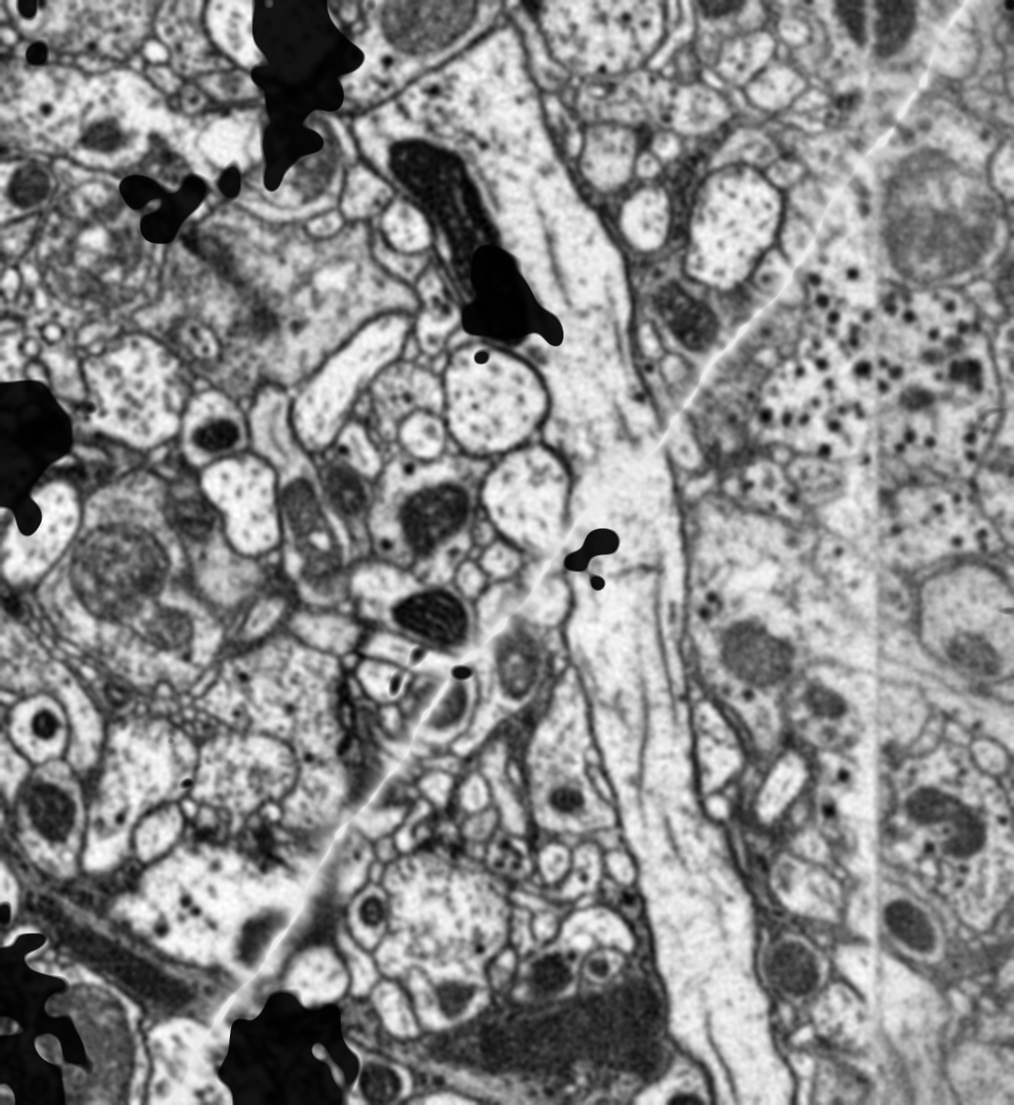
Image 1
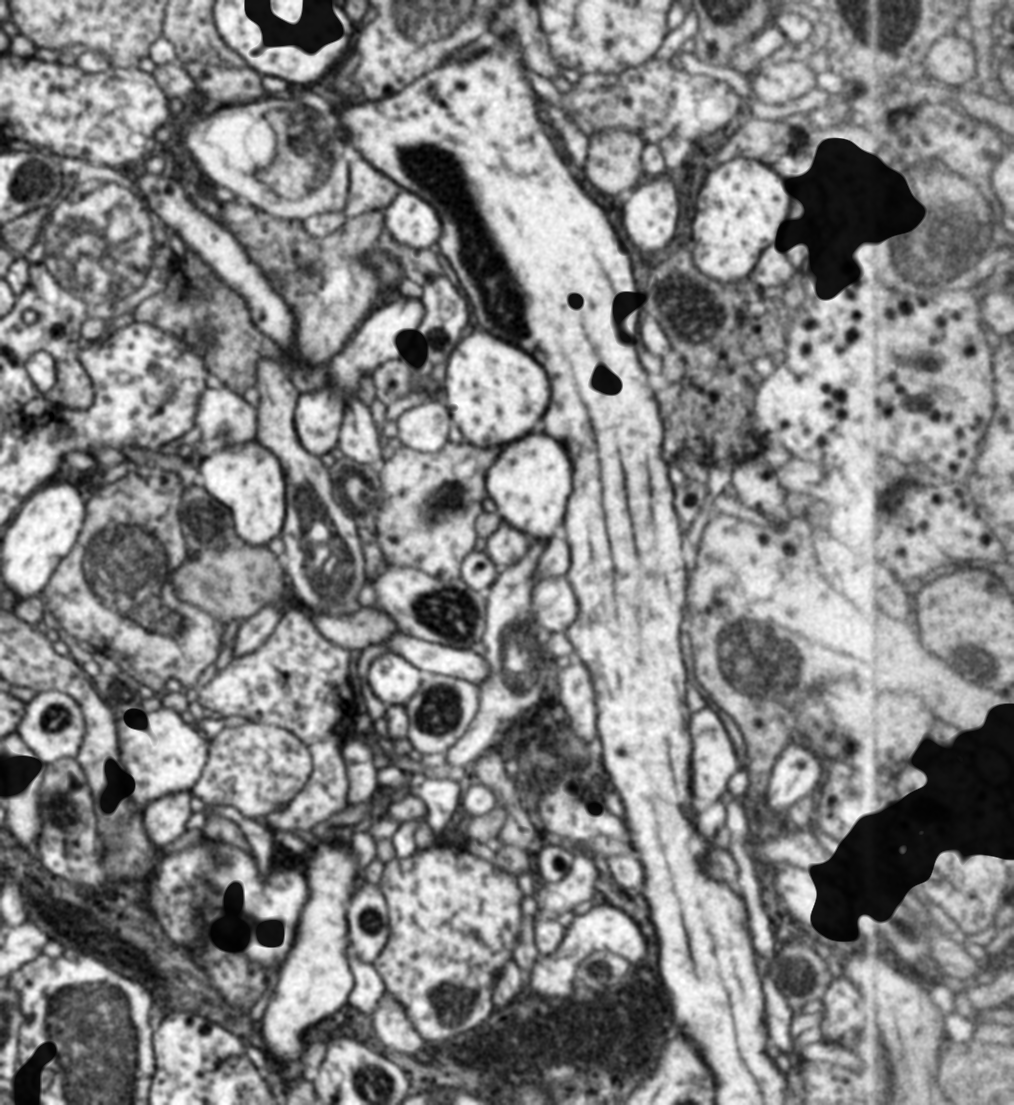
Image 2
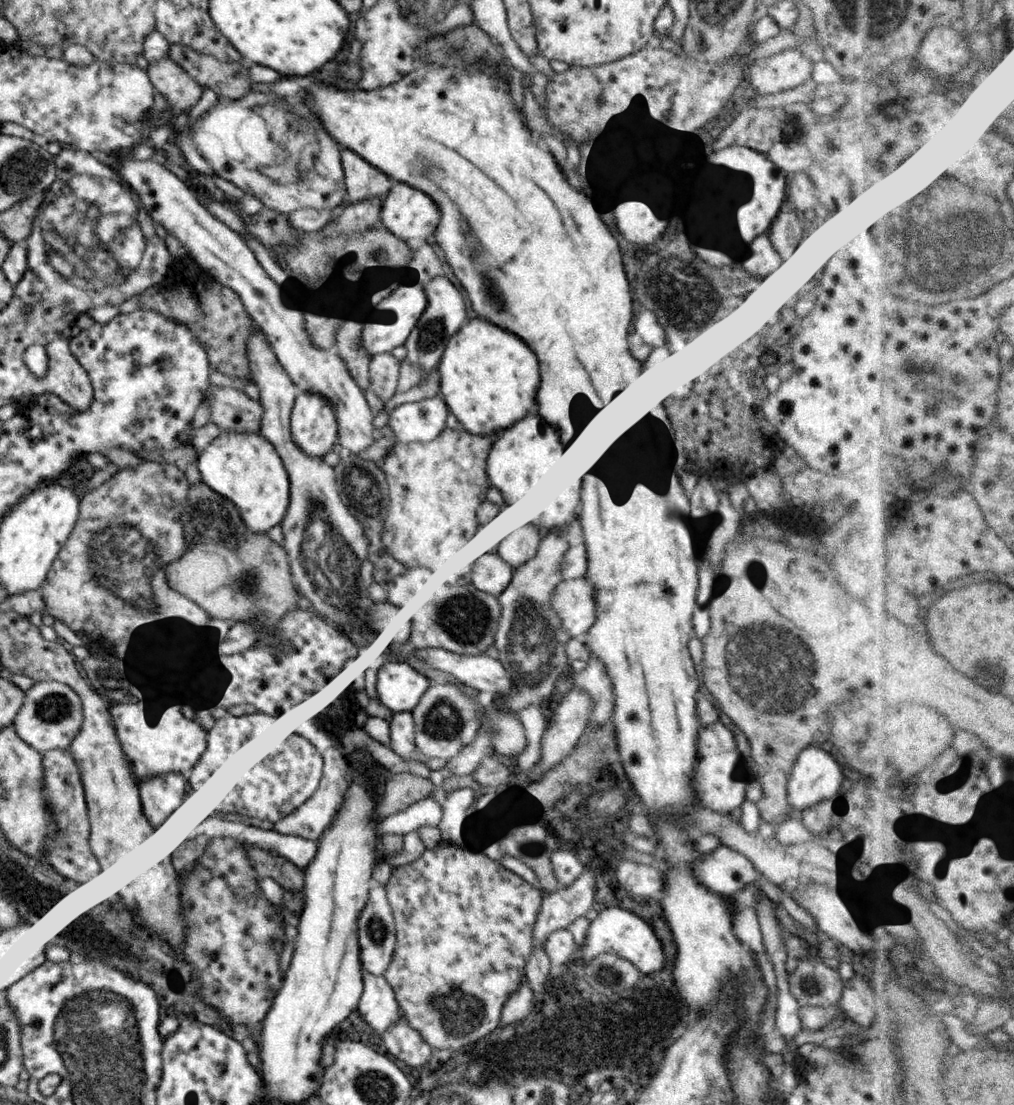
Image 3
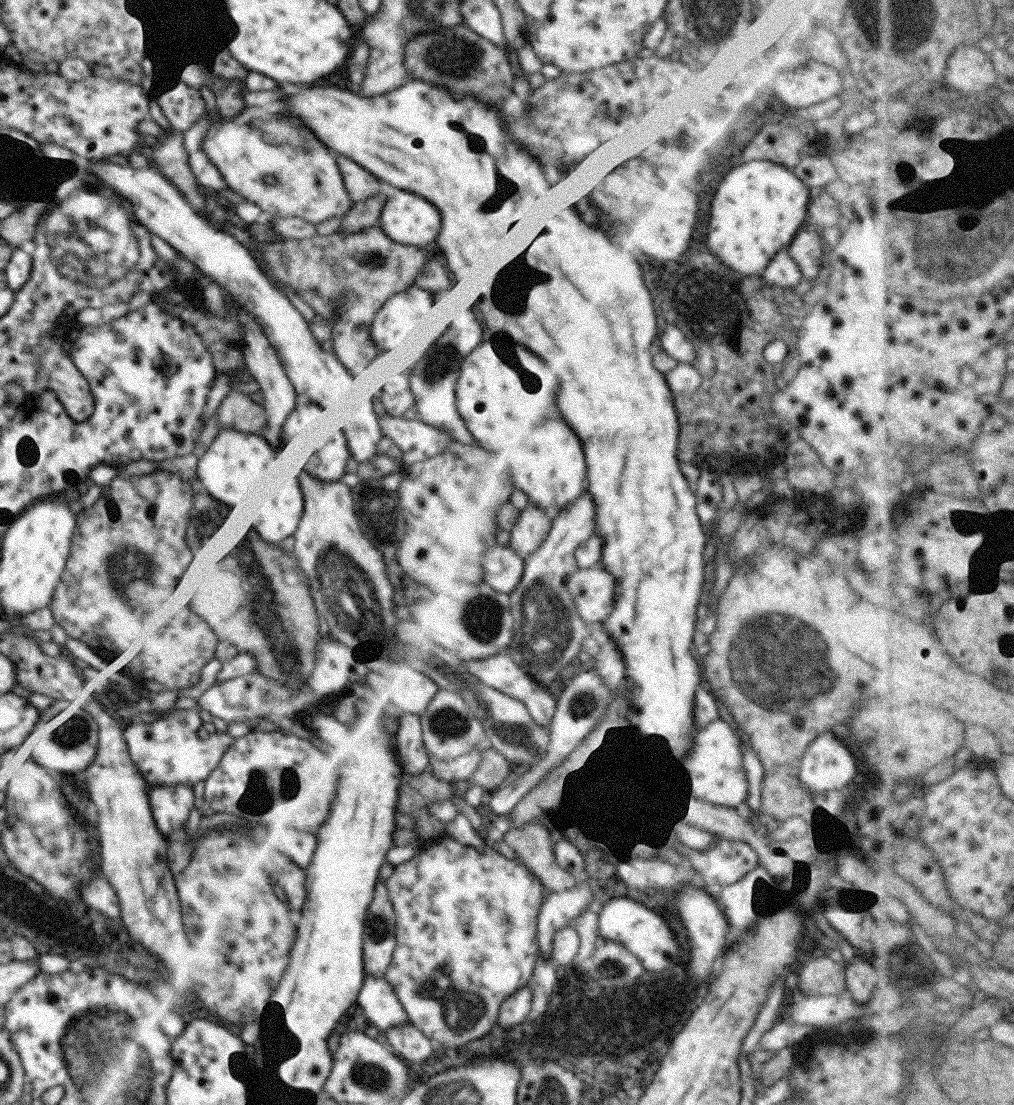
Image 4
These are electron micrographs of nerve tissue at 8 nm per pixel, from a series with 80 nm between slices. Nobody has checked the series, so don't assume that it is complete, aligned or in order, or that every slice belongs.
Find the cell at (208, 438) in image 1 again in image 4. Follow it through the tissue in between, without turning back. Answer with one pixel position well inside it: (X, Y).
(241, 414)

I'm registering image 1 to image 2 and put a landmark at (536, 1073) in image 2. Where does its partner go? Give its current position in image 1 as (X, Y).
(540, 1068)

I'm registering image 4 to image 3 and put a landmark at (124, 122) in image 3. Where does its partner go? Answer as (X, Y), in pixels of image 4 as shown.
(124, 131)

